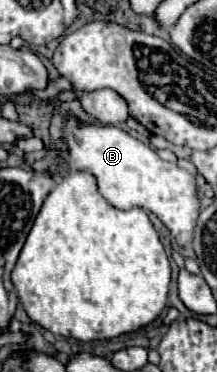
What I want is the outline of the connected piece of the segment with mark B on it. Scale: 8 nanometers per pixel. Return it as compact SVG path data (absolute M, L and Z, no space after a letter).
M69 115L63 127L69 149L69 171L87 171L97 179L99 193L117 209L143 207L155 213L175 235L179 245L189 245L199 215L199 199L193 175L177 165L163 161L157 153L113 125L89 125Z

